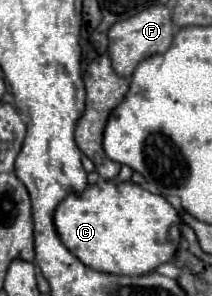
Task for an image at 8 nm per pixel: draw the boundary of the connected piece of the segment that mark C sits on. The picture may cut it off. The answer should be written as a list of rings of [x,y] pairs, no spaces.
[[[98,181],[98,185],[86,187],[80,193],[68,195],[54,215],[56,231],[62,243],[88,267],[114,275],[146,275],[170,261],[180,243],[182,219],[178,211],[162,197],[154,195],[132,181]]]

